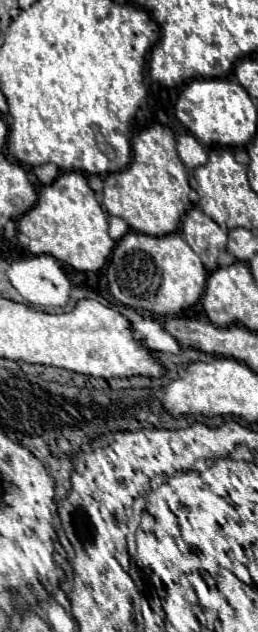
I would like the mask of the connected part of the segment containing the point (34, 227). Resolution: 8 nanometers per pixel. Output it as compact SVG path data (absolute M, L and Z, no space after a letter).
M63 172L53 184L43 186L37 204L17 224L29 236L29 250L33 254L51 254L79 272L103 268L115 248L115 240L107 234L107 216L81 172Z

